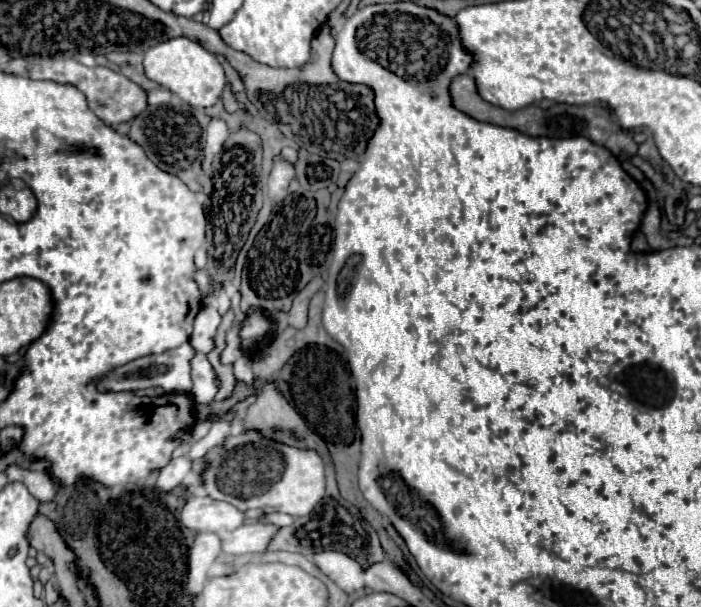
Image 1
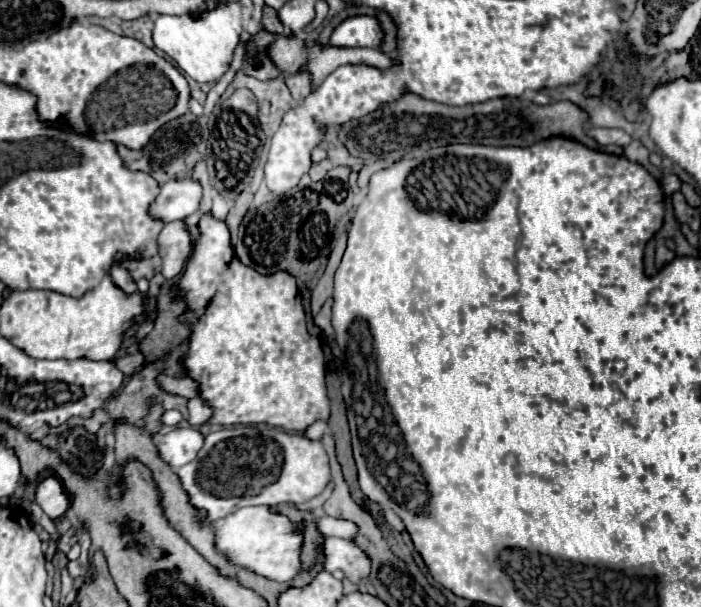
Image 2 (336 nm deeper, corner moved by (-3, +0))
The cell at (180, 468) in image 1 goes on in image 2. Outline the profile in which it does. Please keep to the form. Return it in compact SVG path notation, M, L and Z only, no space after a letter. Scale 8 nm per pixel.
M188 423L174 427L172 431L160 435L160 439L156 441L160 459L174 469L190 463L202 449L202 445L204 445L204 435L200 433L198 427L192 427Z

